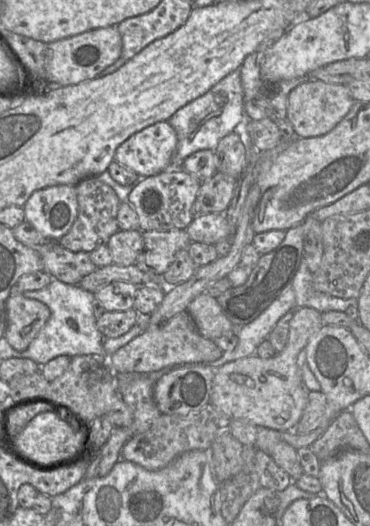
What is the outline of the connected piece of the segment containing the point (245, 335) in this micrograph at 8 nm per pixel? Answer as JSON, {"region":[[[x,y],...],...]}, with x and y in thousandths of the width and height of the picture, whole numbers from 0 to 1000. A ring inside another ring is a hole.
{"region":[[[778,544],[765,555],[711,591],[689,608],[659,618],[643,631],[643,652],[624,669],[603,675],[568,690],[549,690],[570,700],[592,700],[600,694],[689,673],[703,652],[722,646],[724,637],[749,612],[781,591],[800,584],[800,563],[792,544]]]}

